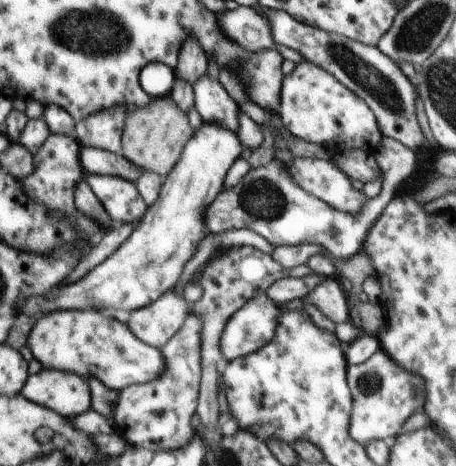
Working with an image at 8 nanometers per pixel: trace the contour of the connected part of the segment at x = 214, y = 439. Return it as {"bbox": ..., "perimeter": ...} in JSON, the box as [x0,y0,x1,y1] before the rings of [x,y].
{"bbox":[191,246,314,450],"perimeter":[[[233,246],[223,249],[213,257],[203,269],[201,275],[201,287],[203,296],[199,301],[191,303],[191,312],[197,314],[203,321],[203,341],[201,343],[201,365],[204,367],[203,380],[201,381],[200,405],[197,409],[199,415],[199,435],[212,450],[220,447],[223,439],[221,433],[221,416],[219,412],[219,399],[217,399],[217,379],[224,364],[224,355],[221,351],[220,338],[228,321],[241,308],[254,298],[261,296],[263,291],[284,278],[305,278],[314,275],[307,264],[295,268],[285,268],[269,254],[248,246]]]}

